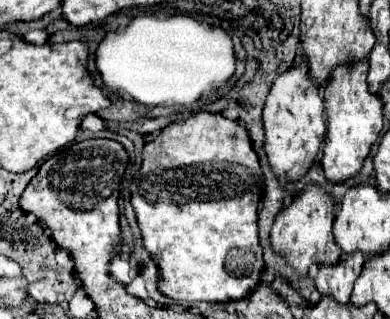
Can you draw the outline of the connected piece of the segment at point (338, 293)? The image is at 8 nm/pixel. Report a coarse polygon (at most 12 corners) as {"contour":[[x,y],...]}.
{"contour":[[362,252],[322,262],[314,278],[322,296],[348,302],[364,264]]}

